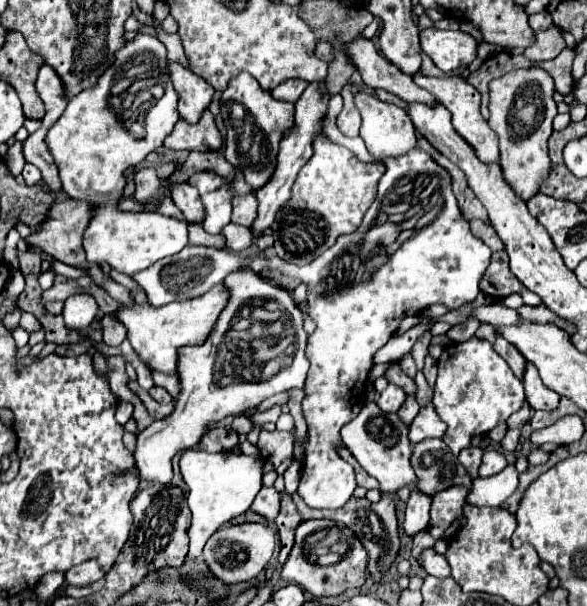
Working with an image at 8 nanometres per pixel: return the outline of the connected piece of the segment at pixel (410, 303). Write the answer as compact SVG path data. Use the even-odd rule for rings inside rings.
M419 148L381 162L385 165L385 174L379 180L379 194L367 210L357 234L341 236L335 246L307 266L285 264L281 258L259 258L263 272L277 270L307 284L309 316L317 324L305 350L311 362L303 400L309 444L297 490L309 508L343 508L357 486L355 470L339 458L337 446L341 444L339 430L359 414L365 402L365 382L373 368L373 354L387 344L405 316L421 314L421 310L431 304L443 304L447 310L471 304L479 294L479 280L491 262L489 246L471 234L469 222L463 220L459 212L451 192L451 176L445 168ZM379 212L395 212L397 224L413 224L411 236L403 240L397 252L391 254L369 280L347 280L347 274L335 272L333 264L349 254L349 244L357 242L359 234L365 234L375 224Z

